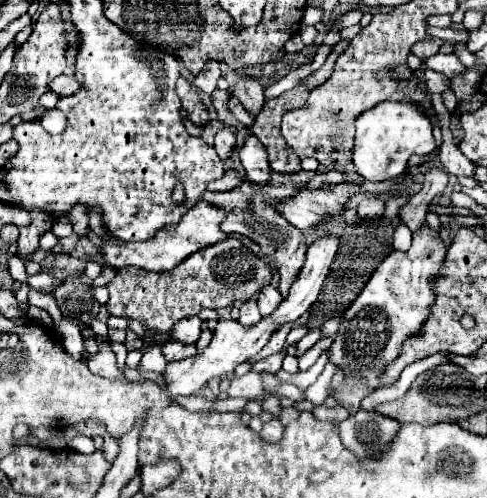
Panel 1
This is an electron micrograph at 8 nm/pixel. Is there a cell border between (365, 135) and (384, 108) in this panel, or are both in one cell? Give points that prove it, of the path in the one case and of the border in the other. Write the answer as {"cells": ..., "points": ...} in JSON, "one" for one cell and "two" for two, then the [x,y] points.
{"cells":"one","points":[[375,122]]}

